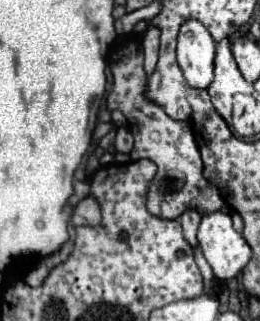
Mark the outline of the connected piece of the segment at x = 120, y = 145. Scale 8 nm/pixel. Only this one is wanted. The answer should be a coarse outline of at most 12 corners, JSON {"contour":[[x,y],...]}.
{"contour":[[127,128],[117,130],[115,150],[129,154],[133,148],[131,132]]}

